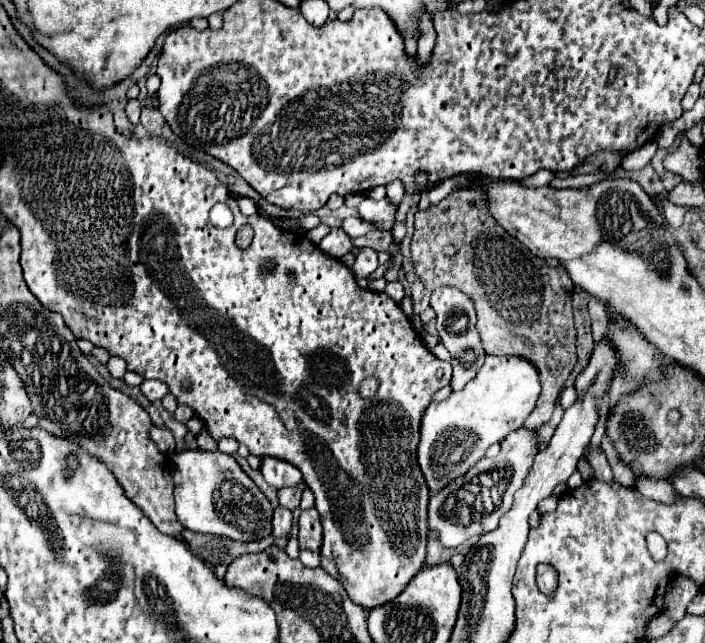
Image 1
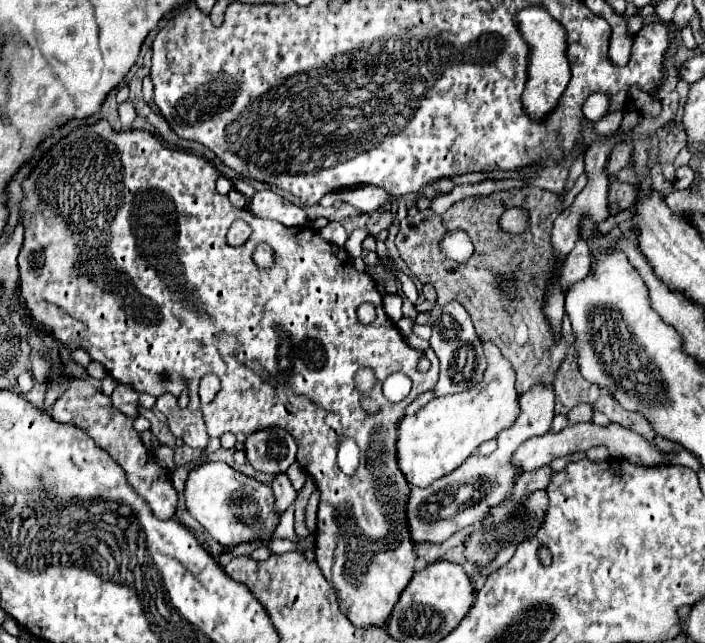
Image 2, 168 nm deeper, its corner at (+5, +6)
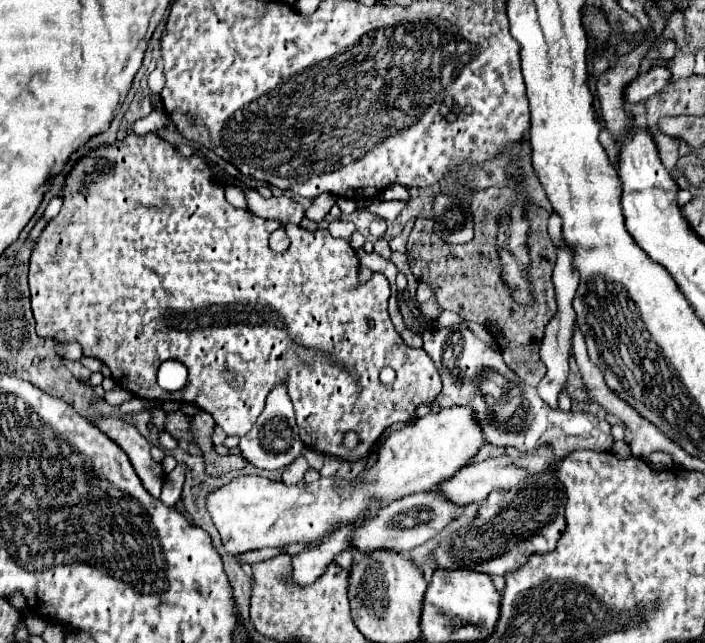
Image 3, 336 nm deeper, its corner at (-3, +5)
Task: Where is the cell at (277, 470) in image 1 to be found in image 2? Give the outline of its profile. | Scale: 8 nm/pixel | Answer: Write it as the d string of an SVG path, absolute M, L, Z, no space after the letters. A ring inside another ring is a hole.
M278 426L248 434L244 452L254 470L268 474L286 472L288 466L296 462L296 442L288 430Z

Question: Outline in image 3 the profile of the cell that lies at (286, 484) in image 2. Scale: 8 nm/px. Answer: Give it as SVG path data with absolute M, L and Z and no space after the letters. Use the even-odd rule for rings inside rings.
M300 457L300 459L296 459L296 463L292 463L292 465L282 473L282 479L280 479L280 481L282 481L284 485L288 485L288 487L300 485L302 479L304 479L304 473L306 473L308 469L310 469L310 467L308 467L306 459Z

